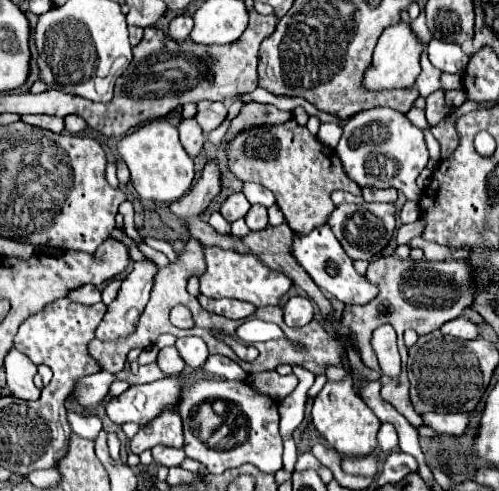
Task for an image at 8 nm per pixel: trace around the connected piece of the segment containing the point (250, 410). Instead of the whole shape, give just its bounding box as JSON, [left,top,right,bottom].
[177,379,283,473]

